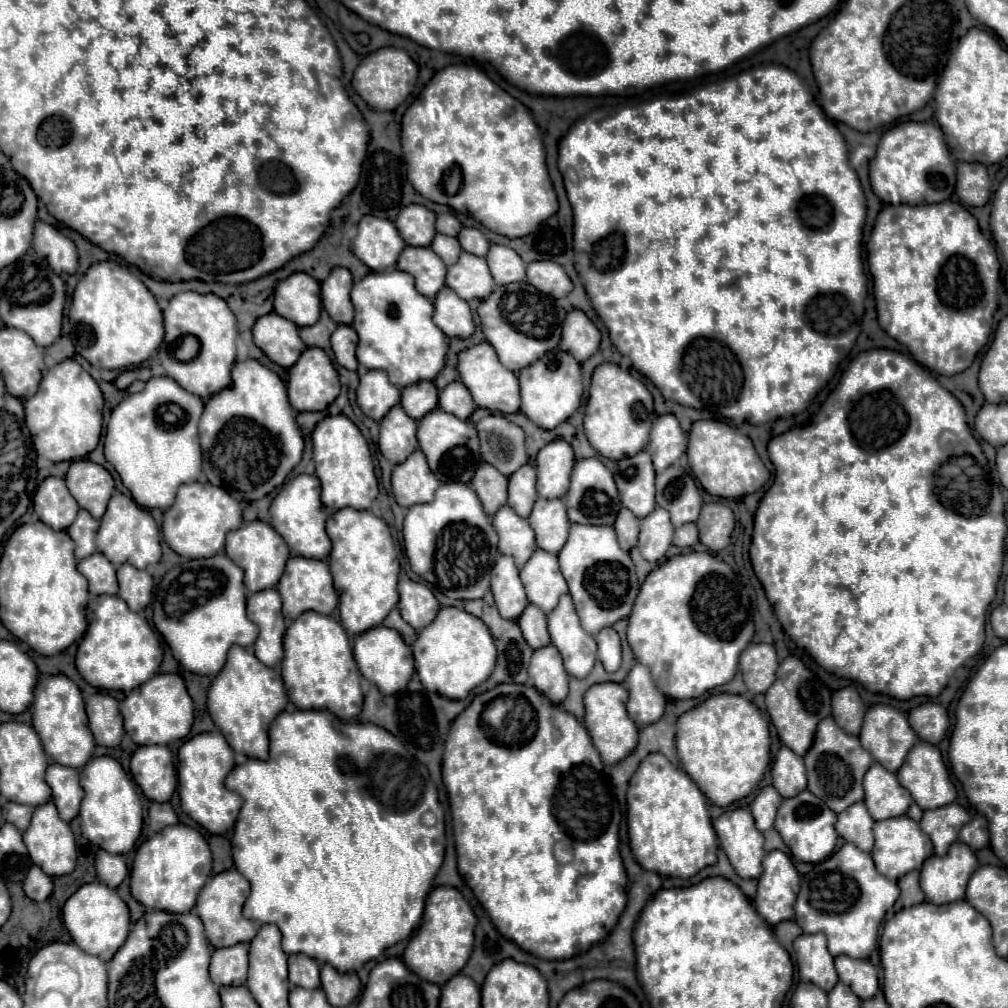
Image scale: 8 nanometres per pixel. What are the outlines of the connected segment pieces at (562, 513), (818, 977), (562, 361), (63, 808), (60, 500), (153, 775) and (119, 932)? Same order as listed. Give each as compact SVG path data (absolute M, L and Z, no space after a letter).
M538 499L528 517L536 531L536 543L548 553L558 553L568 541L570 521L562 499Z
M824 933L800 935L794 941L794 951L802 981L814 983L824 991L830 991L838 983L834 957L828 953Z
M550 351L546 357L540 357L530 369L522 369L520 373L520 395L522 395L522 407L520 411L538 427L542 429L556 429L560 423L564 423L582 401L582 373L578 361L570 357L568 353Z
M52 763L46 771L46 783L52 787L52 801L58 805L58 813L64 821L72 821L78 815L82 801L82 787L78 785L78 771Z
M46 477L34 495L34 511L42 523L54 531L64 531L74 523L78 503L70 495L66 481L60 477Z
M166 745L138 747L130 759L130 773L150 801L170 801L176 789L176 769Z
M100 881L82 885L64 905L64 925L70 931L74 943L96 957L102 957L104 961L110 961L114 953L124 945L128 931L130 931L130 913L126 903L120 899L120 895L110 889L108 885L102 885Z

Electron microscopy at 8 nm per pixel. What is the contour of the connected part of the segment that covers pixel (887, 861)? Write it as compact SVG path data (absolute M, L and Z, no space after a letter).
M906 815L874 823L874 839L876 839L876 843L872 849L872 857L874 857L876 869L884 877L894 879L894 881L906 873L910 873L910 871L922 869L924 861L934 855L934 847L932 847L930 837L926 837L926 833L922 833L920 825Z

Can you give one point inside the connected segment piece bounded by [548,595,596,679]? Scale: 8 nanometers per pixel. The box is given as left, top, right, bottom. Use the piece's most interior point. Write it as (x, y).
(578, 649)

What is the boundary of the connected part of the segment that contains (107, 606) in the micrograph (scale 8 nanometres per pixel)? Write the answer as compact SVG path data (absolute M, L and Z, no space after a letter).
M118 595L92 597L86 609L86 619L88 631L78 645L76 669L90 685L128 693L158 673L164 657L158 637L146 619L130 611Z

